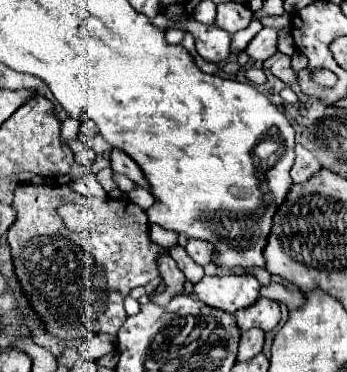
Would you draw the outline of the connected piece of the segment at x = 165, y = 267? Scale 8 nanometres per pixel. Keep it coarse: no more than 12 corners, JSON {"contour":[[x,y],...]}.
{"contour":[[162,255],[160,277],[162,293],[150,299],[166,305],[184,291],[184,273],[170,255]]}

